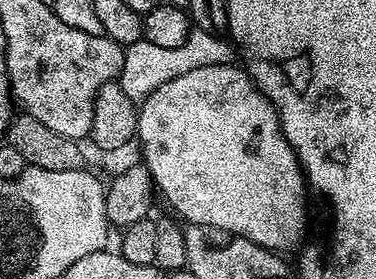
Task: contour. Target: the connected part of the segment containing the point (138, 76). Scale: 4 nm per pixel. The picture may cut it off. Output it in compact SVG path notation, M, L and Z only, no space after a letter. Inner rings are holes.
M196 28L190 29L187 40L183 40L179 48L158 48L157 45L142 40L124 47L124 51L119 81L123 92L127 92L127 96L131 96L131 100L138 104L151 96L155 88L167 84L167 80L175 80L175 76L183 76L183 72L191 72L191 68L228 66L235 58L234 47L224 37Z

